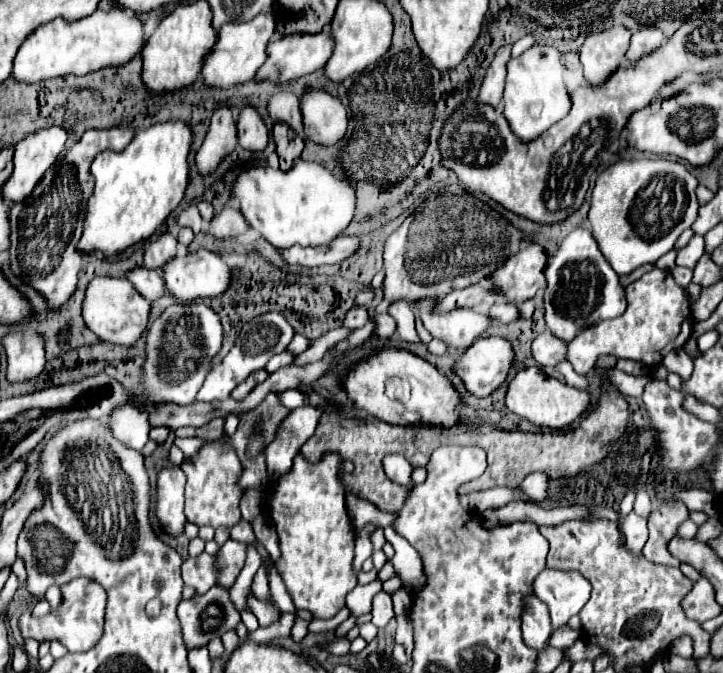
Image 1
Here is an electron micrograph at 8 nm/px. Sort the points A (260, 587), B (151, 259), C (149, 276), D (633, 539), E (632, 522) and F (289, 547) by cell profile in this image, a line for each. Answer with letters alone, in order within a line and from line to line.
A
B
C
D E
F

